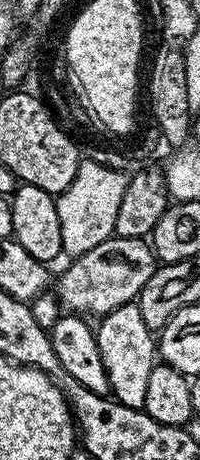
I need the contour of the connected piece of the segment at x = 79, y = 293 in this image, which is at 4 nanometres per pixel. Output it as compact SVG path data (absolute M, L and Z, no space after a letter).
M115 235L105 239L100 245L90 249L88 253L77 256L71 263L73 264L59 277L56 288L54 288L60 305L72 313L86 315L90 311L96 313L95 316L98 317L135 300L158 266L157 255L146 239L120 238Z

